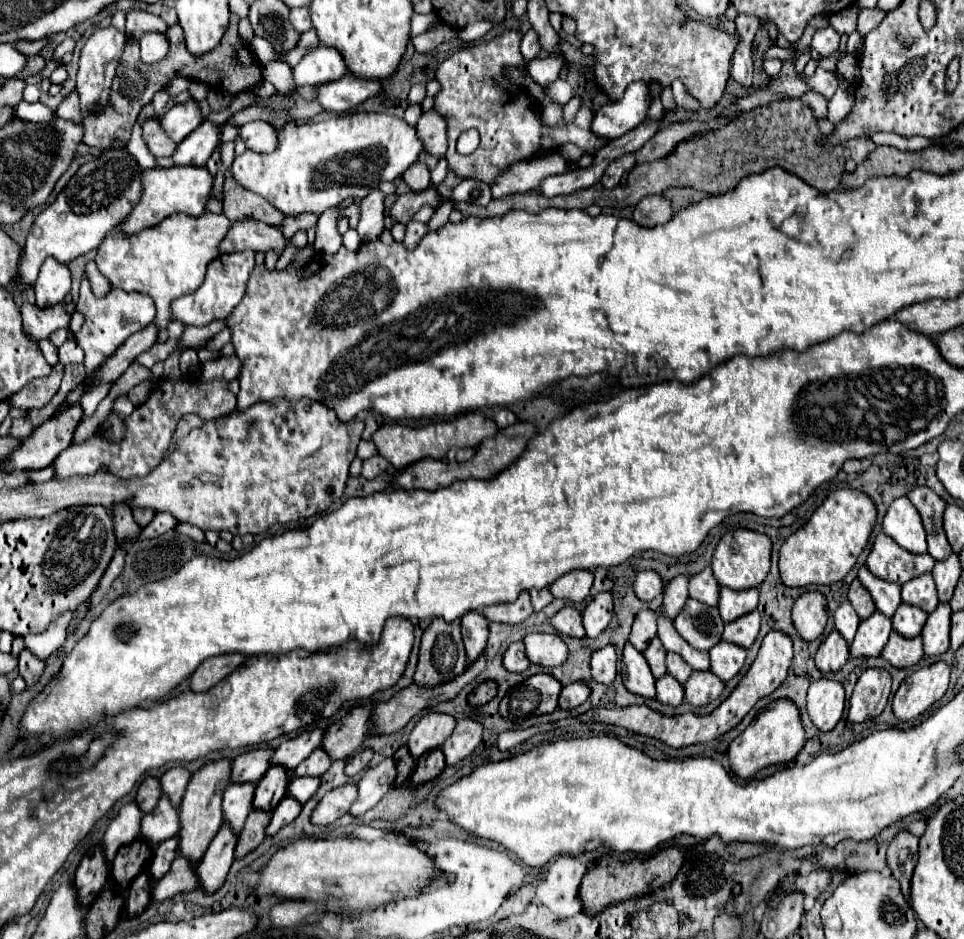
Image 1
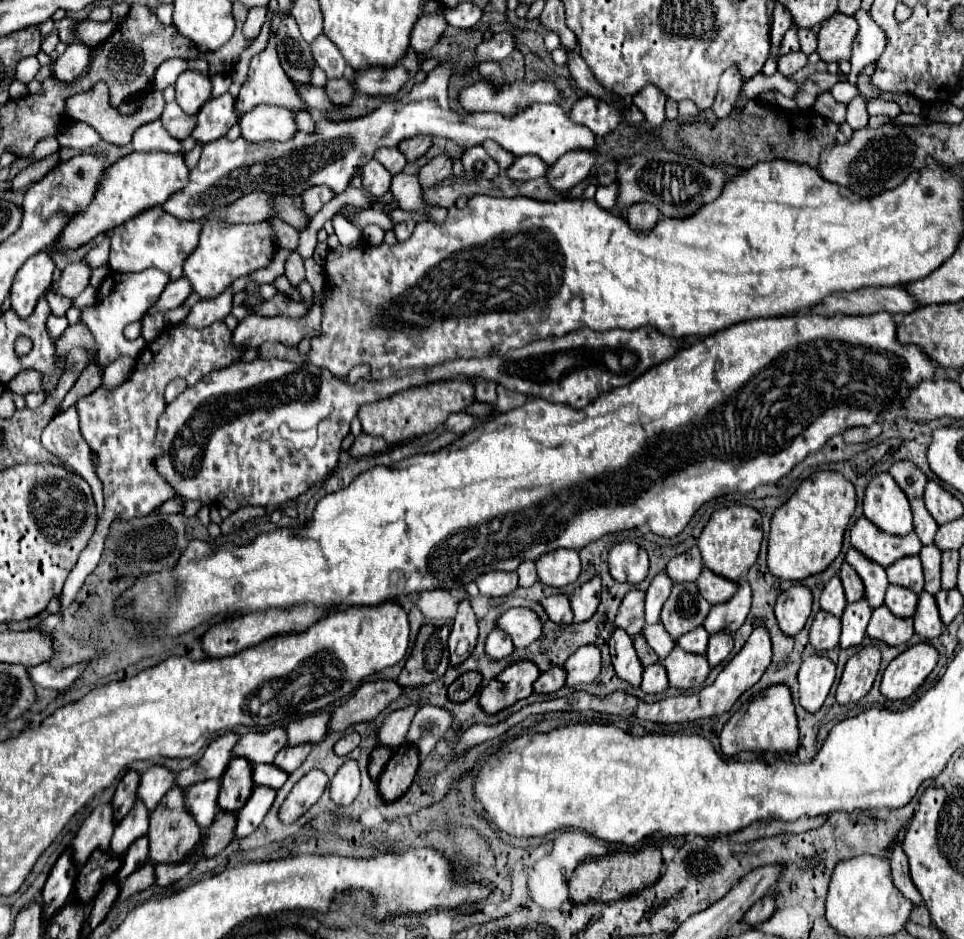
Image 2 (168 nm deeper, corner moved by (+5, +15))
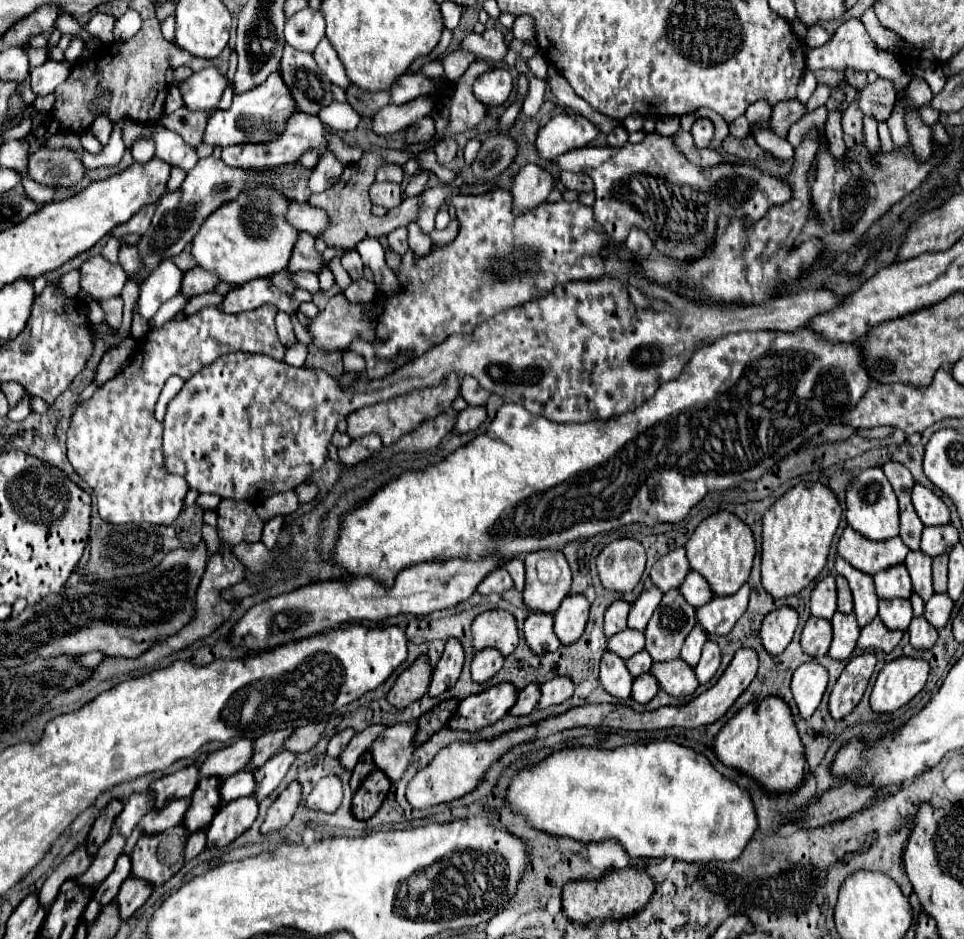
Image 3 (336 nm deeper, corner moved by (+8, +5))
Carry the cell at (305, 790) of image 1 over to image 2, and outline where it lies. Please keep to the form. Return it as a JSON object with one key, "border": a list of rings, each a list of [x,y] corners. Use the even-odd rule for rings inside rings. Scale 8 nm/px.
{"border":[[[254,765],[254,783],[280,789],[288,781],[288,773],[276,765]]]}

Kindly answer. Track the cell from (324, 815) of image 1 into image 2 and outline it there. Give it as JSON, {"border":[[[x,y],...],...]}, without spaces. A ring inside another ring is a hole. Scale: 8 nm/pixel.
{"border":[[[314,769],[310,773],[306,773],[298,785],[294,785],[294,789],[290,791],[290,795],[286,797],[282,809],[280,809],[280,819],[284,823],[292,823],[296,821],[302,813],[306,813],[318,799],[320,795],[326,791],[328,787],[328,775],[320,769]]]}

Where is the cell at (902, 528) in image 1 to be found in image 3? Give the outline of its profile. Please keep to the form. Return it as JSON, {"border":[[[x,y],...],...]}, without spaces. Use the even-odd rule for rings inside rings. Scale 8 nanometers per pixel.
{"border":[[[869,467],[861,471],[845,489],[845,519],[849,527],[865,535],[871,541],[885,541],[899,535],[899,507],[895,493],[881,467]]]}

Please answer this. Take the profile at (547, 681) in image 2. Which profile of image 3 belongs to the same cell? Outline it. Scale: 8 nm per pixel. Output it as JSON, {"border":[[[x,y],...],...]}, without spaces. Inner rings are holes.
{"border":[[[531,683],[525,689],[517,693],[515,705],[509,709],[509,715],[529,715],[535,709],[535,703],[539,701],[539,685]]]}

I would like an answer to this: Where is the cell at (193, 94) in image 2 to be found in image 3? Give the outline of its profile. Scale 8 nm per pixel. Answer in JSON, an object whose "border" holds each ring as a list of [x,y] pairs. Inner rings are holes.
{"border":[[[207,67],[203,71],[193,73],[187,81],[179,85],[181,95],[185,99],[185,107],[191,111],[213,111],[219,103],[229,79],[215,67]]]}

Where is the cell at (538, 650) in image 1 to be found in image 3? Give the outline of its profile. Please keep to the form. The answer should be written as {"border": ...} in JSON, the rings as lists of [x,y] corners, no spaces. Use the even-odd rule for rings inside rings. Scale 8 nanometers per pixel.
{"border":[[[491,609],[475,617],[471,625],[473,635],[473,649],[481,651],[485,647],[497,649],[503,657],[509,655],[519,641],[515,619],[509,611]]]}

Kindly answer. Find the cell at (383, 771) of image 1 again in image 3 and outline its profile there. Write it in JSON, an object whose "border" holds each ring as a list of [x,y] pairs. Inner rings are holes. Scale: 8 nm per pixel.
{"border":[[[329,775],[313,787],[313,791],[303,799],[303,805],[313,811],[333,813],[341,803],[341,795],[341,781],[335,775]]]}

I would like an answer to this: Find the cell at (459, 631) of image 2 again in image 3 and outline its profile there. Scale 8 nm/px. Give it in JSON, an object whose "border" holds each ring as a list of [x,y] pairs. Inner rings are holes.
{"border":[[[449,639],[439,663],[433,669],[433,677],[431,677],[427,695],[439,697],[443,691],[453,687],[455,681],[459,679],[461,667],[463,667],[463,647],[461,647],[461,643],[455,643],[455,639]]]}

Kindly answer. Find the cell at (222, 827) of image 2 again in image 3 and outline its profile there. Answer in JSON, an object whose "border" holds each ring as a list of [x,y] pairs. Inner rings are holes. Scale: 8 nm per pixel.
{"border":[[[195,831],[185,841],[185,859],[193,859],[201,851],[205,851],[205,835],[203,835],[203,831]]]}

